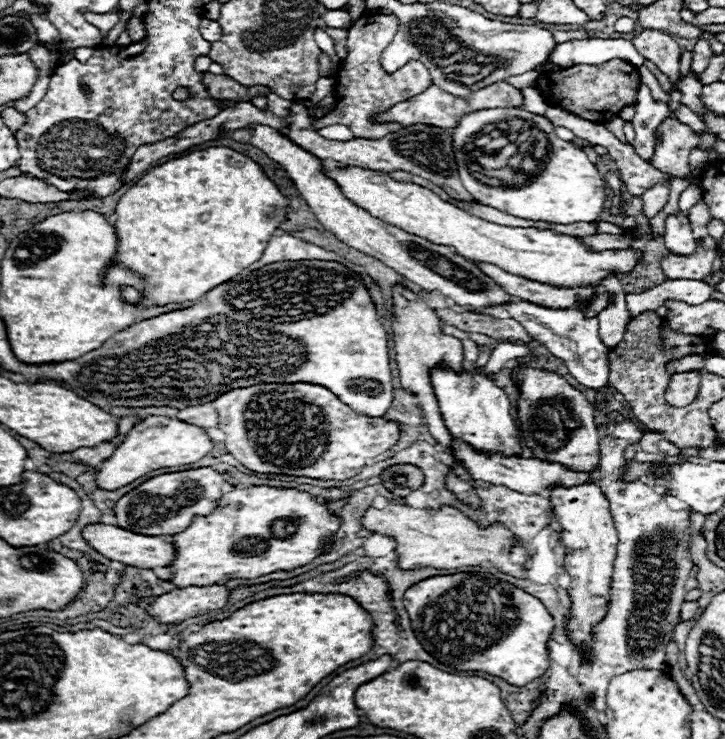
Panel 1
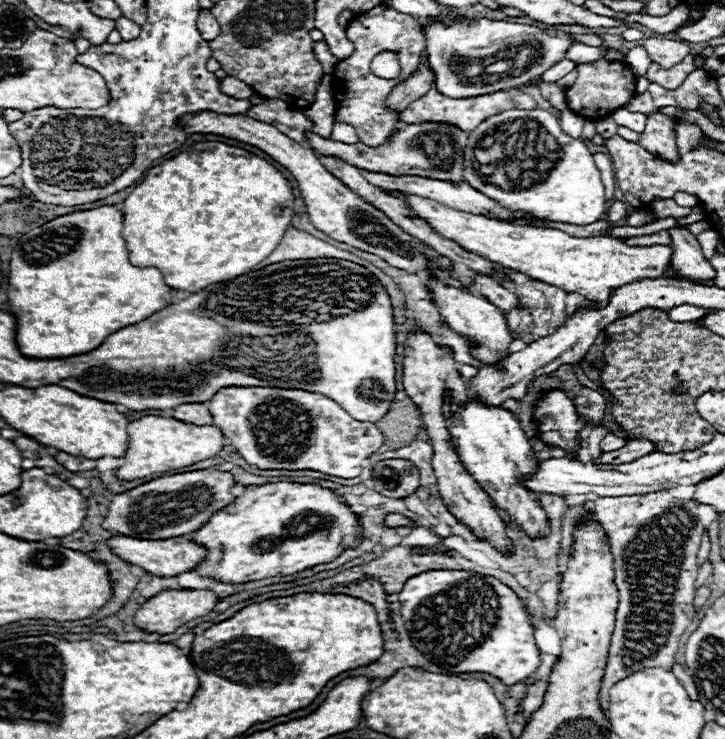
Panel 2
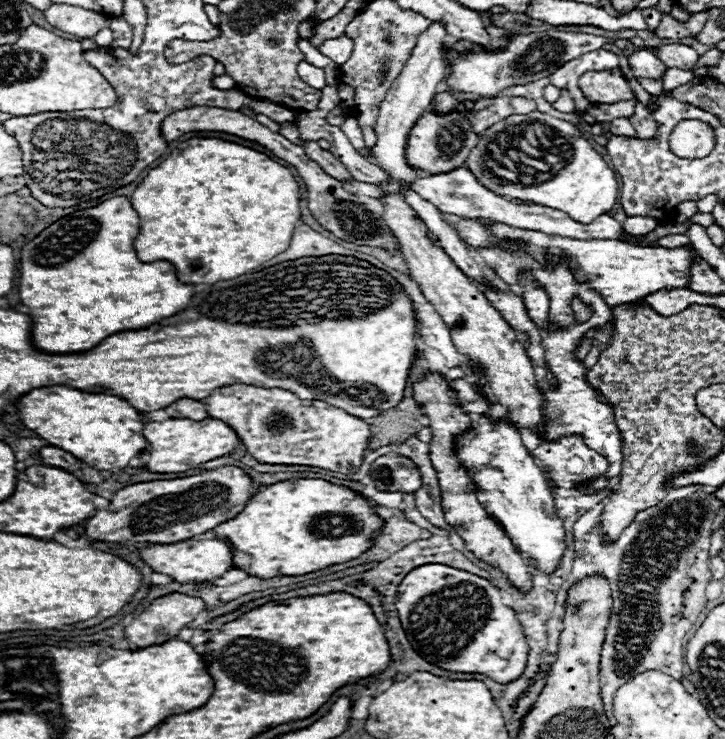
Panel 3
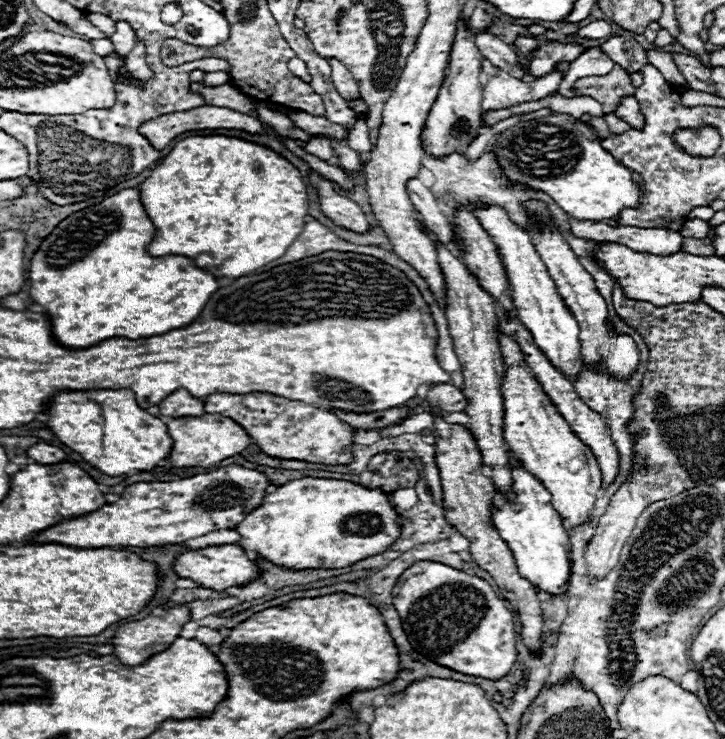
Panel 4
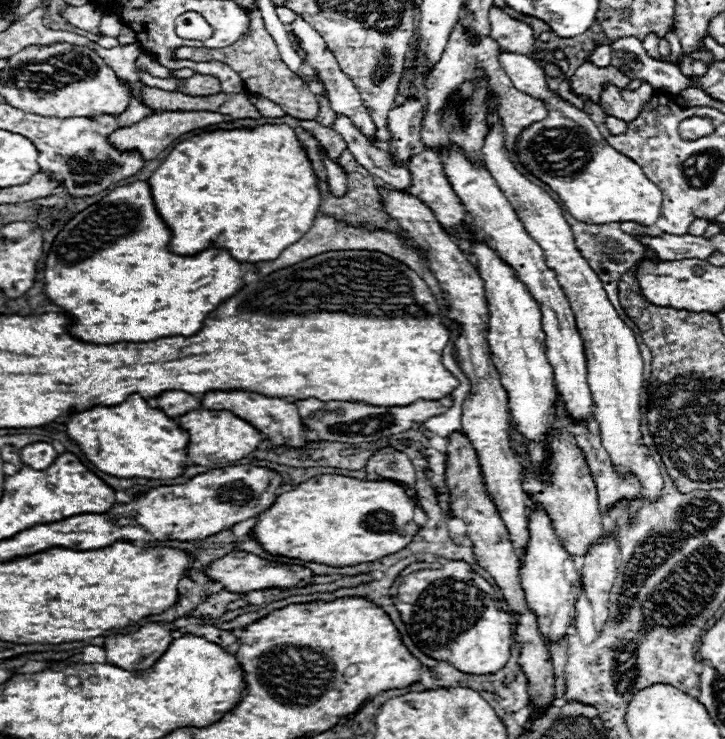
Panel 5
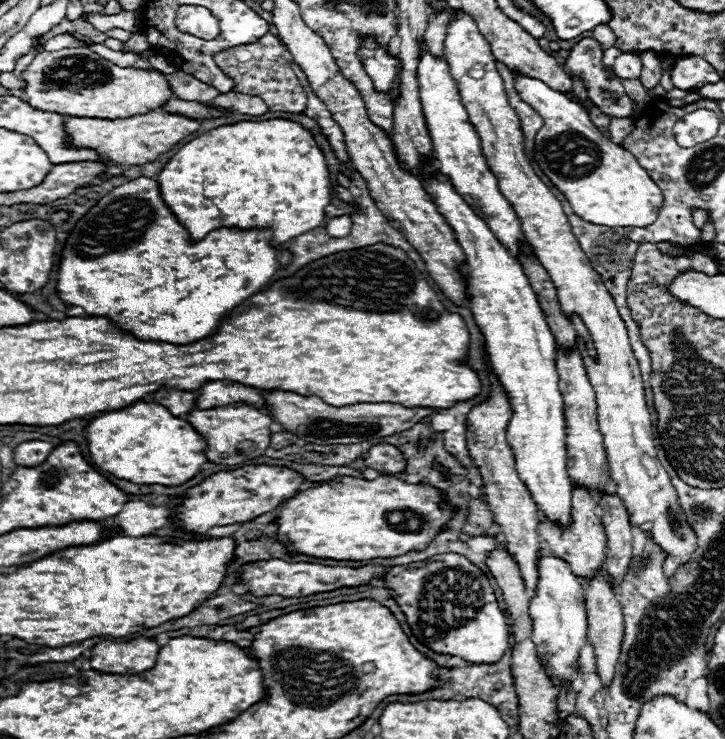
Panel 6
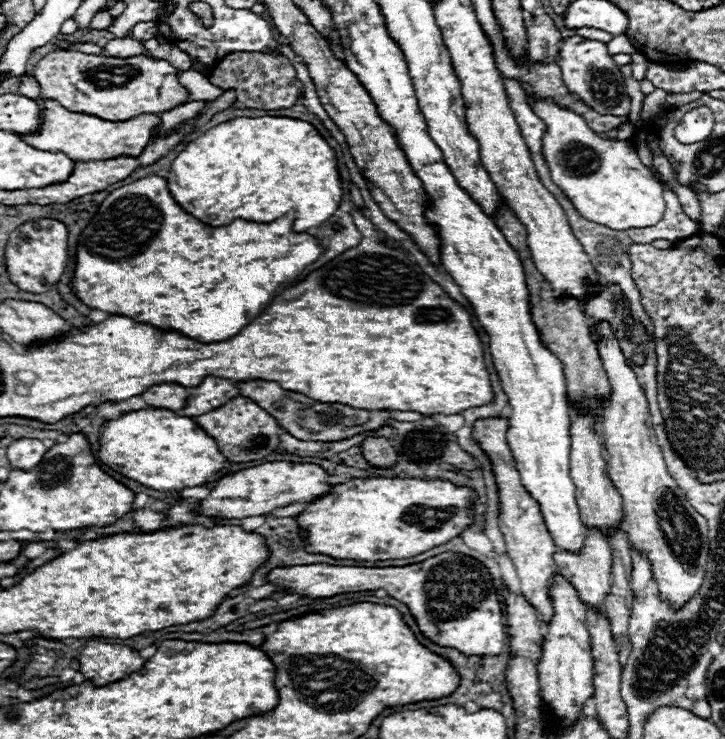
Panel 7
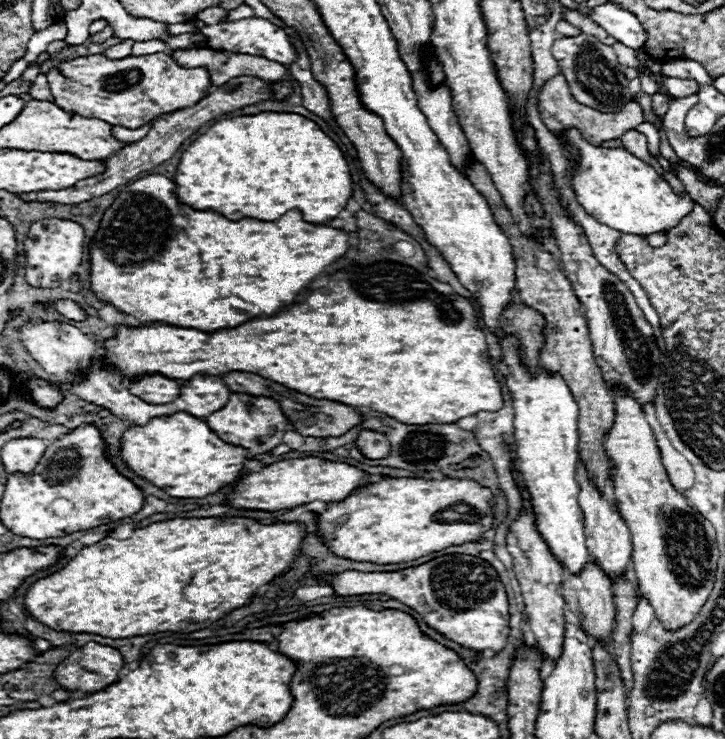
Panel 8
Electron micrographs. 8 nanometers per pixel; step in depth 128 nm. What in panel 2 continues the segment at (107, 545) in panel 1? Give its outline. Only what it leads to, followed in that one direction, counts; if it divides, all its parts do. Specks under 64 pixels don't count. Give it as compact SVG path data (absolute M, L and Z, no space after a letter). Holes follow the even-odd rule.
M112 536L108 540L108 546L112 548L112 552L116 552L126 562L140 566L154 576L178 576L178 574L190 572L198 566L200 560L206 558L206 548L192 540L186 540L184 536L168 538L168 540L138 540L130 536Z

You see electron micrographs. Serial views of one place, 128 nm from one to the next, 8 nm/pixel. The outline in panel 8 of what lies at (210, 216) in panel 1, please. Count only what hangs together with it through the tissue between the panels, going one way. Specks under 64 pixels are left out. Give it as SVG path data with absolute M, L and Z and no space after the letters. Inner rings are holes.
M260 112L212 124L208 132L196 138L182 154L174 182L178 186L176 192L180 202L196 210L216 210L228 220L258 218L272 222L288 210L298 208L304 220L314 224L324 224L336 218L338 212L344 210L354 188L348 162L338 144L328 138L316 122L290 112Z

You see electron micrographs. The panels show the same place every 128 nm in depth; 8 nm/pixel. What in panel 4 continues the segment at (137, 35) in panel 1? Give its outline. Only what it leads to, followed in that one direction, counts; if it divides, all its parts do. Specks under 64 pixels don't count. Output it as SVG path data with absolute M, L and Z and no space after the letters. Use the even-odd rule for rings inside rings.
M116 22L116 32L110 40L114 42L114 52L120 56L128 56L128 52L136 46L136 34L128 22Z

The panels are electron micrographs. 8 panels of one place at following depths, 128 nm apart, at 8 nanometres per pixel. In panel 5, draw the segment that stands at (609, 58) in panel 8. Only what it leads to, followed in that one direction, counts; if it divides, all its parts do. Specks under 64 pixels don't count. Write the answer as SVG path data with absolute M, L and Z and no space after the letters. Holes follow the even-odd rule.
M649 34L643 41L642 45L648 55L656 60L660 60L658 52L658 41L659 38L656 34ZM642 82L638 90L622 90L612 84L604 84L600 106L608 116L616 116L620 120L632 122L642 112L642 106L650 100L652 94L654 88L648 82Z

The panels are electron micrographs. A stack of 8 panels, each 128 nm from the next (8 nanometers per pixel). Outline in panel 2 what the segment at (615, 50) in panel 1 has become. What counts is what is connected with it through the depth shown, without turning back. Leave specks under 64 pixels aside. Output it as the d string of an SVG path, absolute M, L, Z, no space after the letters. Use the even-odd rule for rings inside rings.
M574 44L570 46L566 58L568 60L574 60L576 64L586 64L586 62L596 62L596 60L602 60L604 56L604 46L586 46L586 44Z

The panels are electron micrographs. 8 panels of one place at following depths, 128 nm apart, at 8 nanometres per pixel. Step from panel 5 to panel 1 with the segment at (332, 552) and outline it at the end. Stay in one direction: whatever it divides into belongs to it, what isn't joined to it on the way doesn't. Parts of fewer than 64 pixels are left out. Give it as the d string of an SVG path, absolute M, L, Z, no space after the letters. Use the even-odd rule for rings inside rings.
M250 486L250 488L236 488L234 492L228 492L220 498L218 508L208 514L208 516L196 516L192 524L172 536L172 542L176 546L176 558L170 566L170 572L176 574L172 584L176 588L184 588L188 584L216 584L224 580L234 580L234 578L258 578L266 576L278 570L294 570L298 566L304 566L312 562L316 556L324 554L326 548L332 544L332 536L340 528L340 516L324 502L320 502L316 496L308 492L300 492L296 488L274 488L274 486ZM276 520L286 522L286 536L274 536L272 534L272 524Z

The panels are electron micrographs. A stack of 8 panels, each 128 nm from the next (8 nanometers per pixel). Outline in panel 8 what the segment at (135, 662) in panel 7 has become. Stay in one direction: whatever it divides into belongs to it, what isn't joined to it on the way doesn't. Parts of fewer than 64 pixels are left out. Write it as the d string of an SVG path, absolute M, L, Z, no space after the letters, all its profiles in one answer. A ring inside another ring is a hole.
M88 642L58 664L54 680L64 690L96 692L110 686L122 666L122 654L116 648Z

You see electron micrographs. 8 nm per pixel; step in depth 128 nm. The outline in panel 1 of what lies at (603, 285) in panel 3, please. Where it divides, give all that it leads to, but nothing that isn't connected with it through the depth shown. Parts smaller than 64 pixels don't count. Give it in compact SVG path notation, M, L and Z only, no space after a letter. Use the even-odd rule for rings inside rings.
M338 166L332 170L324 168L324 172L340 184L348 200L360 208L366 208L368 214L380 220L388 220L388 224L396 224L398 228L404 228L416 236L424 236L426 240L432 240L432 244L454 246L454 250L460 252L460 256L468 256L468 260L492 262L506 272L516 272L528 280L542 284L556 284L558 288L600 284L610 274L632 272L642 258L642 252L638 250L592 252L578 236L556 234L542 228L514 228L482 220L440 200L440 196L436 196L432 190L412 182L396 182L386 172L364 170L356 166Z

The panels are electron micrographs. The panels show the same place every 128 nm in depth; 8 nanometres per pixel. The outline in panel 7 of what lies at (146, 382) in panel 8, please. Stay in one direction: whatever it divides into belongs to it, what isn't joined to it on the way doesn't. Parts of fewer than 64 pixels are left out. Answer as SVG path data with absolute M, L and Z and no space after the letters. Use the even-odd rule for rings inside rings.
M160 382L150 386L146 392L142 392L140 398L152 408L168 408L176 412L186 404L188 390L174 382Z

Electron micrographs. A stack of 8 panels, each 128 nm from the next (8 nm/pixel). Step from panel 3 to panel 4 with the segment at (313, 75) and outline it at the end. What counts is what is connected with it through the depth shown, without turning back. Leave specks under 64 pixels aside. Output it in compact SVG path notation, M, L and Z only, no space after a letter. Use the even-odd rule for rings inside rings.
M290 58L290 60L288 60L288 70L290 70L294 76L298 76L300 80L310 82L310 74L308 74L308 70L306 70L306 64L304 64L300 58Z

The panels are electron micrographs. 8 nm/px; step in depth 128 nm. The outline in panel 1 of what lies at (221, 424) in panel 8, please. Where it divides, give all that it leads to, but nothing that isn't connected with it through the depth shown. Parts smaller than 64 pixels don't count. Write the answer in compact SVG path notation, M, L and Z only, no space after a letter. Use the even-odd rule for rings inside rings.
M146 416L140 420L140 424L132 428L132 432L128 432L124 442L116 448L116 452L102 462L100 474L98 474L98 486L102 490L116 490L152 470L198 462L200 458L210 454L212 448L214 448L214 442L208 438L206 430L200 426L186 424L166 416Z

